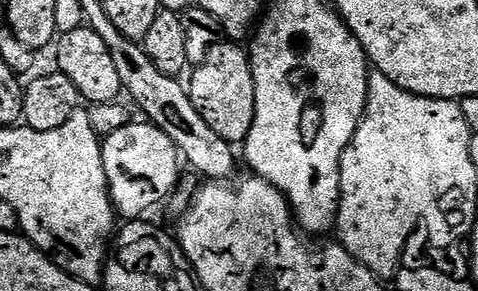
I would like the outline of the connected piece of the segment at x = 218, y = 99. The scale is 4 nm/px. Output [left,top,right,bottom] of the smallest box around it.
[189,40,255,144]

